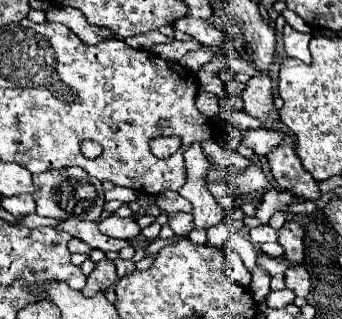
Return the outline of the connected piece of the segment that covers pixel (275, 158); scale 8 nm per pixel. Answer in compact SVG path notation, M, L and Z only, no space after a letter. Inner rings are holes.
M286 135L284 137L284 145L278 147L276 151L272 151L268 155L268 165L272 171L274 181L278 183L278 187L292 191L294 195L302 195L308 199L316 199L320 197L318 191L318 183L314 181L314 177L302 167L300 157L294 153L292 149L292 139Z

